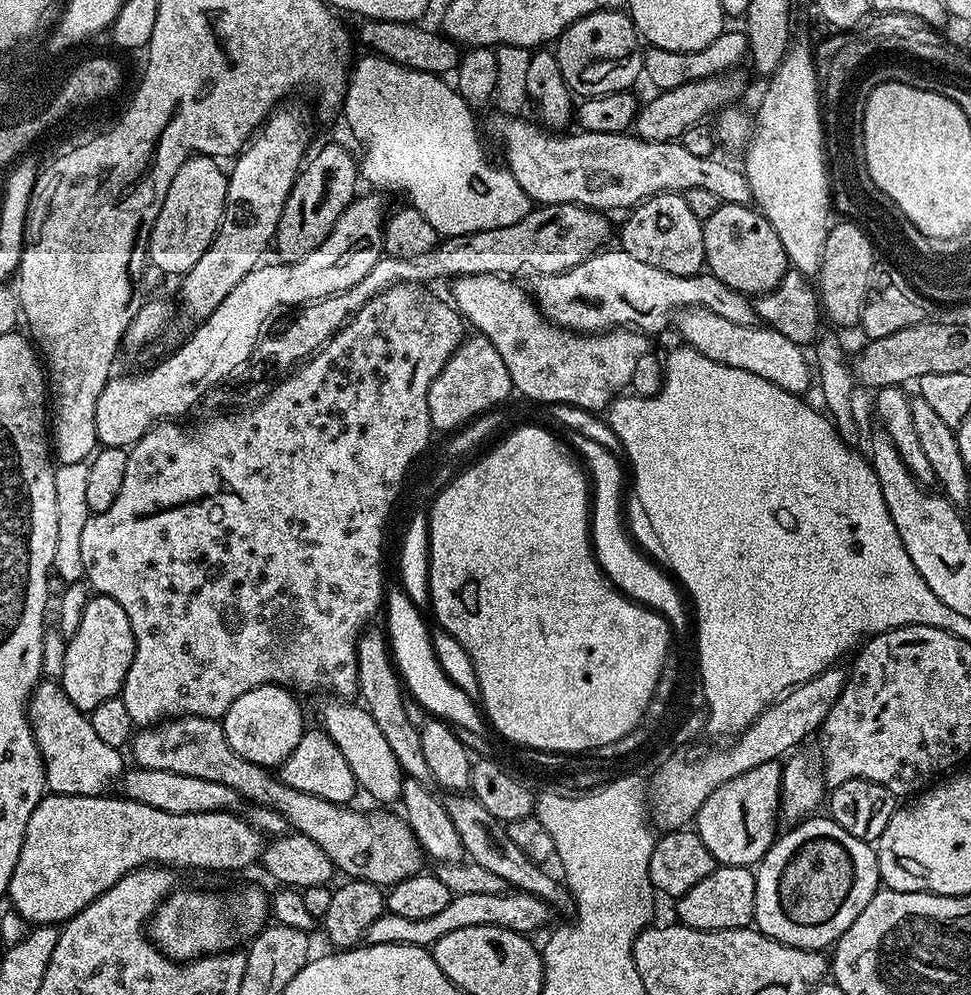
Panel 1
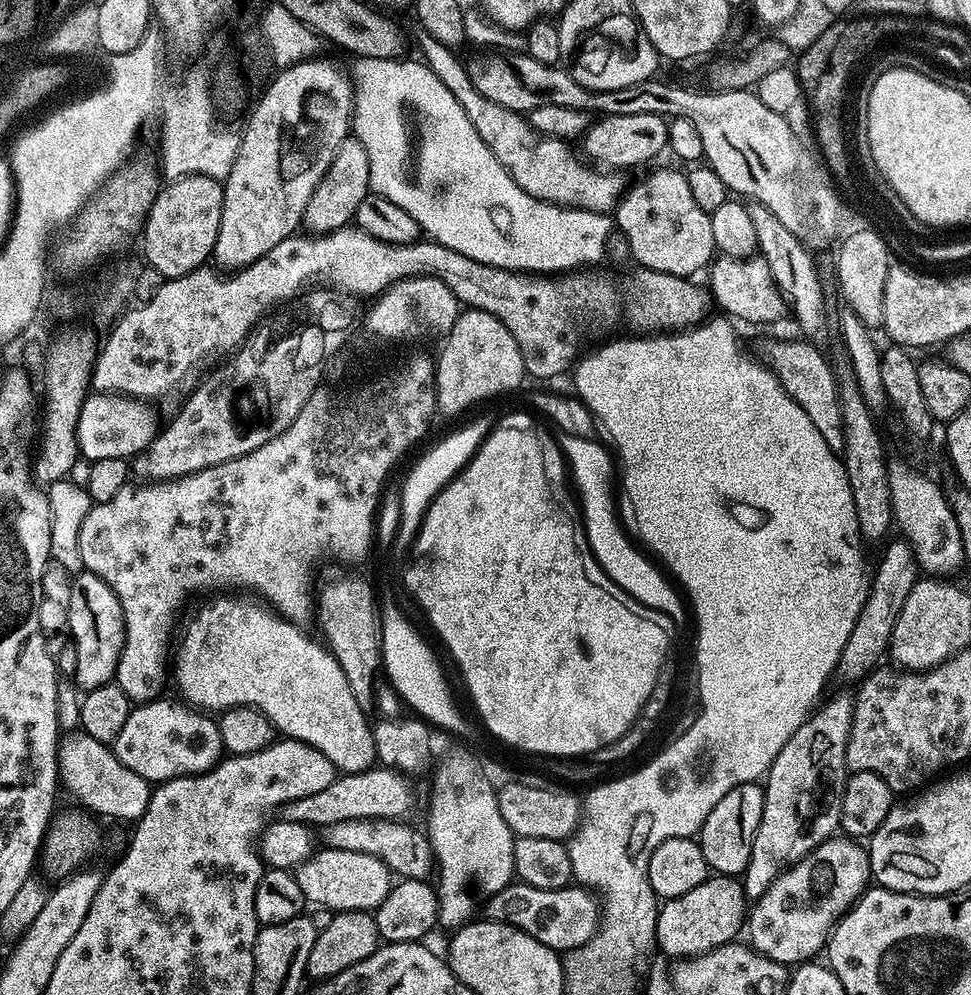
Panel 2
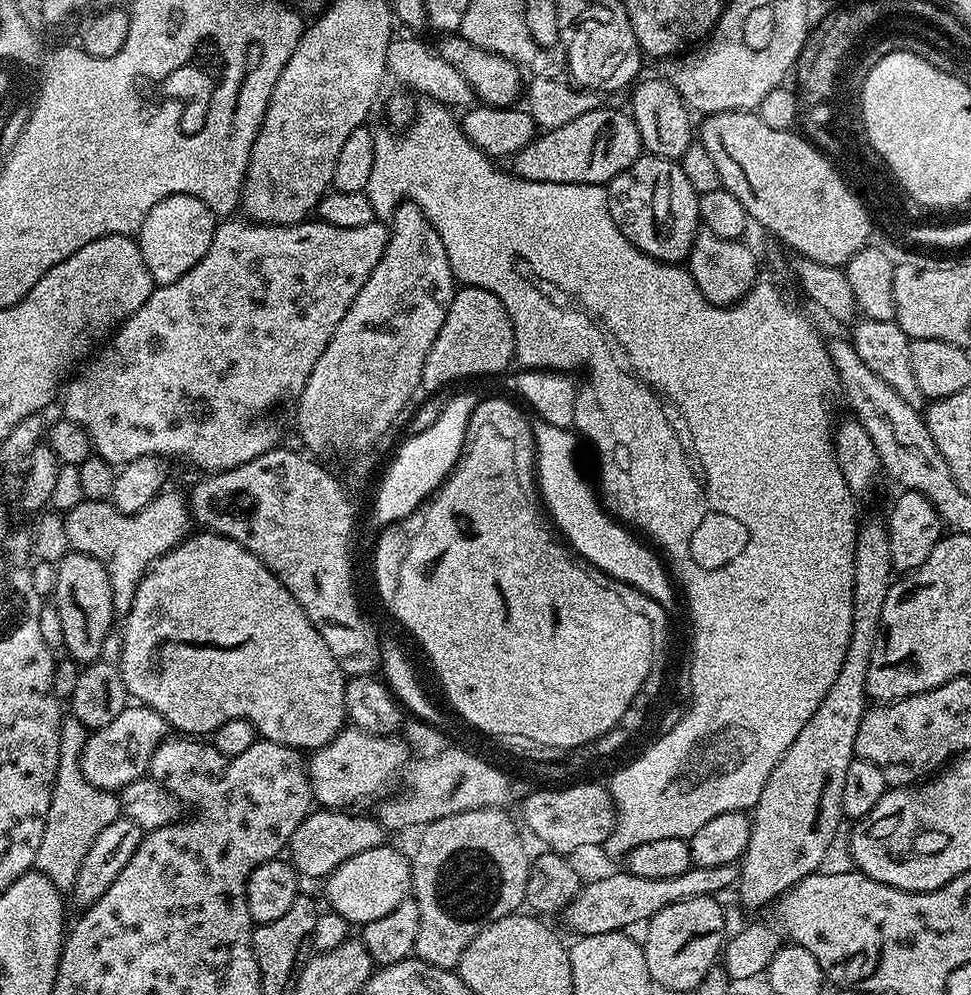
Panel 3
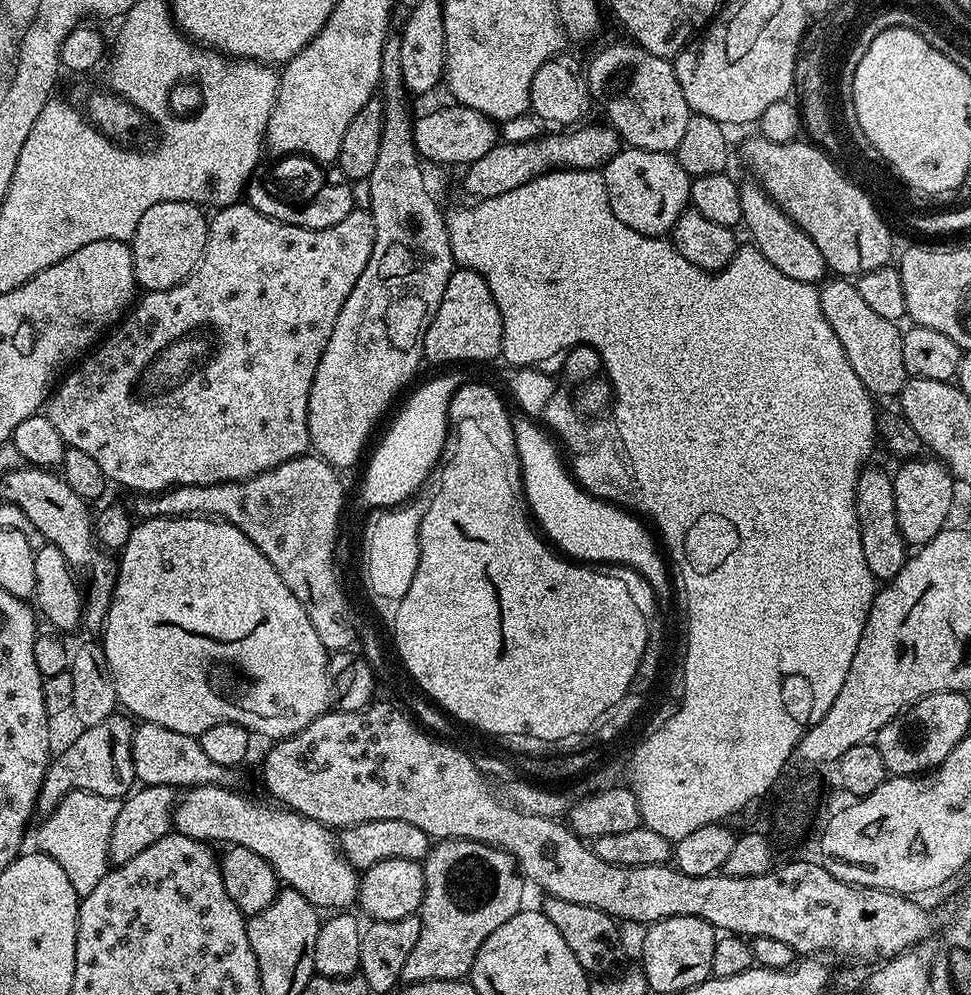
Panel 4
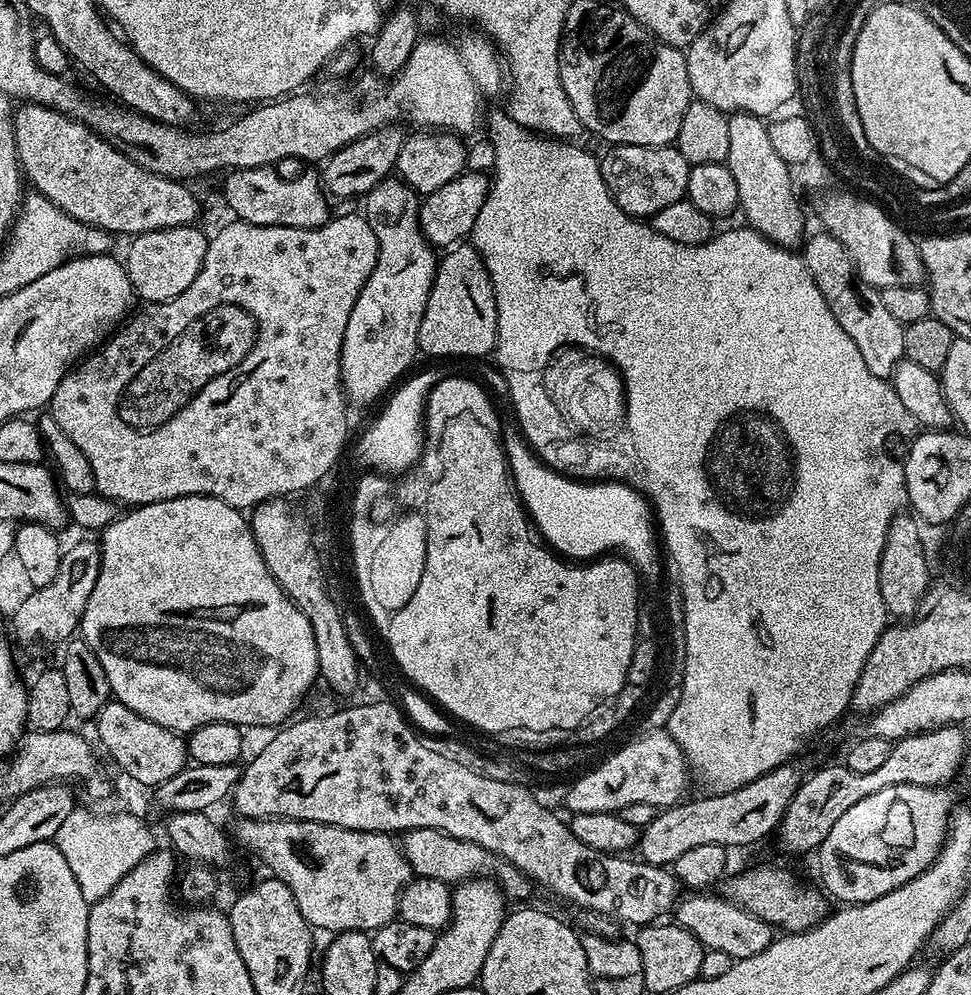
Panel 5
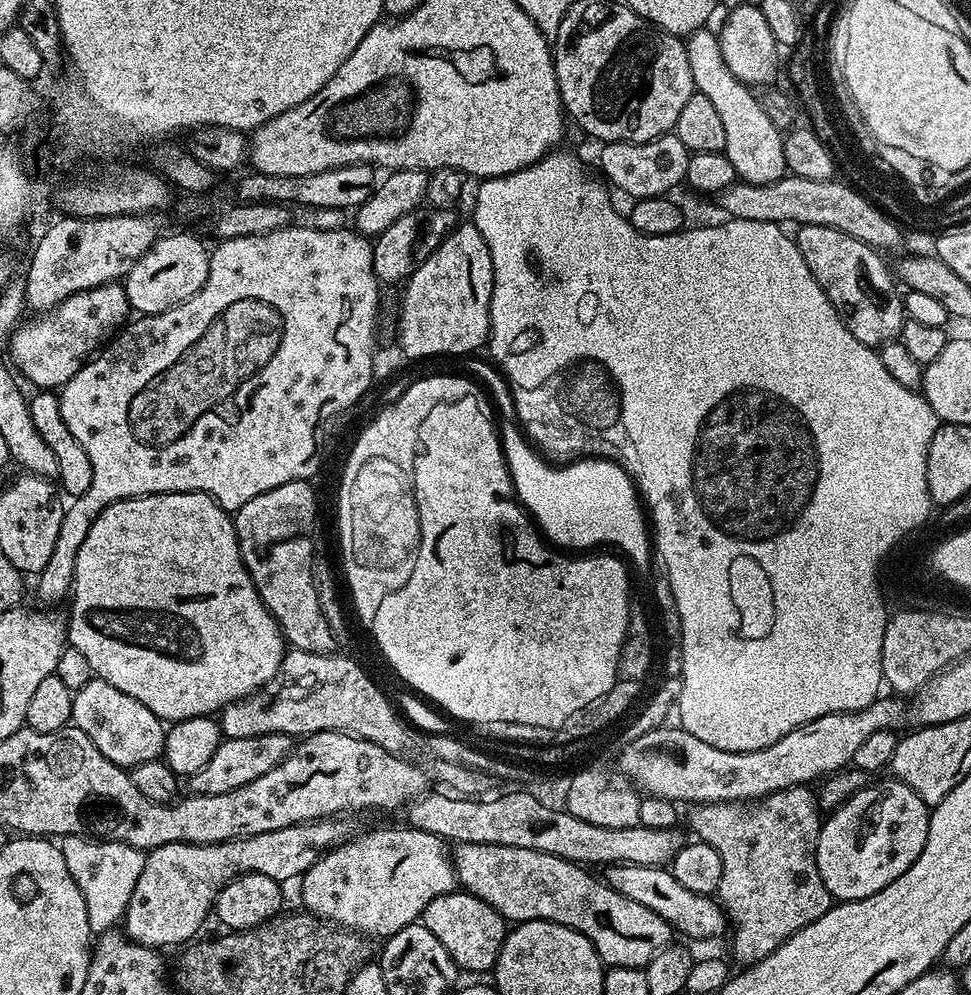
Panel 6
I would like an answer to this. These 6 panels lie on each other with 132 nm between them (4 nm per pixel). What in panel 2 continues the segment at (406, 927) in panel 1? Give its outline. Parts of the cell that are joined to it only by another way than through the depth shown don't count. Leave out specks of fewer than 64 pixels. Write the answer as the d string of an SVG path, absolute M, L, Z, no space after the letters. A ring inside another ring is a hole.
M513 882L488 899L486 911L487 919L514 926L530 934L530 938L538 938L542 946L550 946L561 954L571 953L585 944L600 927L597 897L583 886L542 890L538 886Z

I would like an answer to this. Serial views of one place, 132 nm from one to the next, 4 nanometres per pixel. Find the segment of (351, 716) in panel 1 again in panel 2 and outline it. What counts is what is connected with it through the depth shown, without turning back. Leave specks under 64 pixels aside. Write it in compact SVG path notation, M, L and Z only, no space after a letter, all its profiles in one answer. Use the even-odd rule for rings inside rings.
M216 594L208 599L212 598L189 618L180 636L180 645L174 648L174 680L176 676L179 699L212 714L223 713L229 708L256 708L266 714L281 737L301 740L322 750L341 773L364 772L373 767L377 758L372 724L364 717L364 705L354 698L354 690L350 690L342 666L338 666L327 647L319 639L311 640L301 625L284 619L267 603L251 595Z

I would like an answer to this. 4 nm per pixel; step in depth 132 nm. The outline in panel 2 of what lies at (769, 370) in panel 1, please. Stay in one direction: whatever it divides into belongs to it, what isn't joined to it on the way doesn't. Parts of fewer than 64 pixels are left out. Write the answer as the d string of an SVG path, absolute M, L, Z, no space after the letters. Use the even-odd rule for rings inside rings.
M807 339L800 340L768 340L764 344L766 363L778 378L780 385L802 406L810 422L818 426L822 438L826 438L826 446L838 454L844 451L844 423L842 422L842 406L840 405L840 387L837 377L833 376L828 360L815 348L815 343Z

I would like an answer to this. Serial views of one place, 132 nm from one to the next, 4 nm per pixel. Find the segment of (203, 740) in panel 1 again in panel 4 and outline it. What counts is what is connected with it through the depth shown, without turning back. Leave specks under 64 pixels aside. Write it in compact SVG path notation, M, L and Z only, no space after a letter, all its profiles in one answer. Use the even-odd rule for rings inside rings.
M113 714L98 722L98 726L80 730L61 752L59 749L55 753L54 759L49 763L42 790L38 794L36 812L53 812L60 799L68 792L74 791L93 792L111 800L127 797L137 783L132 757L133 731L133 721L124 714Z

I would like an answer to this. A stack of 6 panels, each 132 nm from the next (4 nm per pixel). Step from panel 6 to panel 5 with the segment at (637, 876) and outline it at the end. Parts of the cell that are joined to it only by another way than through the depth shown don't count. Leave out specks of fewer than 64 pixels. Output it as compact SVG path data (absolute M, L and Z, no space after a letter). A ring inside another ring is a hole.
M688 894L677 903L674 909L675 923L681 924L707 951L722 950L722 954L730 954L735 962L754 958L754 954L762 954L772 945L774 929L762 918L739 908L719 894Z

